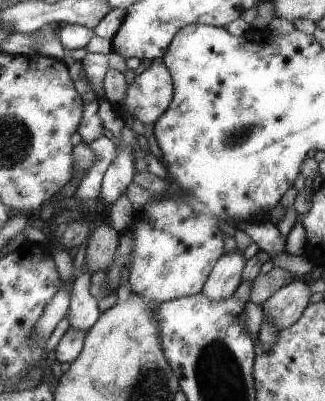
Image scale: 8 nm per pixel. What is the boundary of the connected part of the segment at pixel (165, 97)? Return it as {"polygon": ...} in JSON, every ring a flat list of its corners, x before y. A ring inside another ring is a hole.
{"polygon":[[152,63,144,73,136,75,131,84,127,84,126,95,119,106,142,124,154,125,171,106,174,95,170,69,162,63]]}

